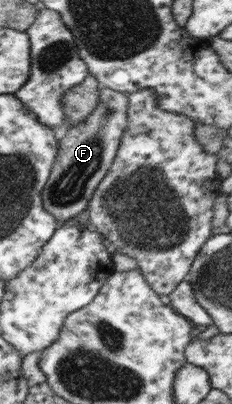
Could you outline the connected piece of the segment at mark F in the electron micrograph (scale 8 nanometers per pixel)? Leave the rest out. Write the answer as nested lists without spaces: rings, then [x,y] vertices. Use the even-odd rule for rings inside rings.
[[[101,85],[98,86],[98,89],[99,103],[95,105],[95,109],[86,115],[82,122],[67,129],[65,136],[58,140],[58,150],[53,164],[51,164],[49,177],[40,191],[42,208],[59,222],[75,218],[81,211],[85,210],[92,191],[97,187],[107,169],[111,167],[121,135],[126,129],[129,93],[113,91]]]

